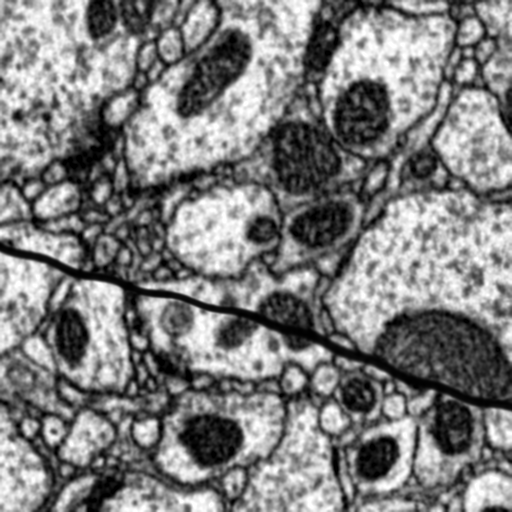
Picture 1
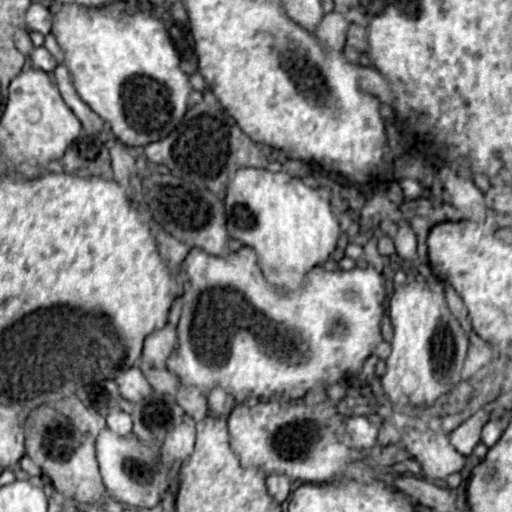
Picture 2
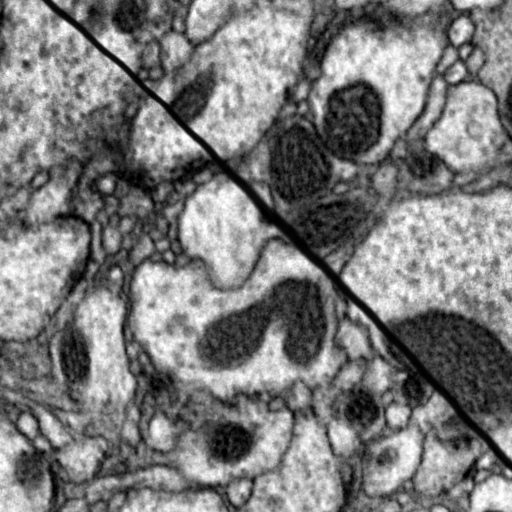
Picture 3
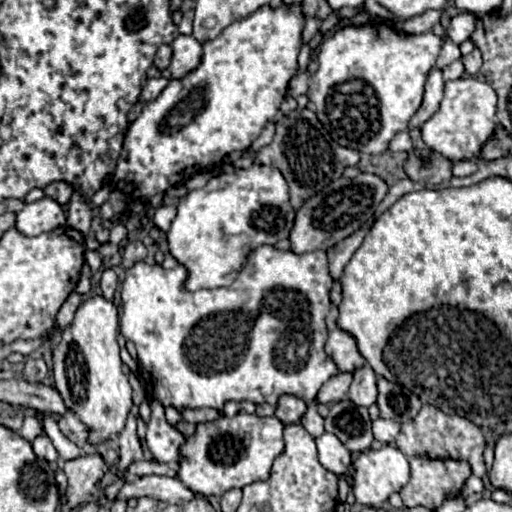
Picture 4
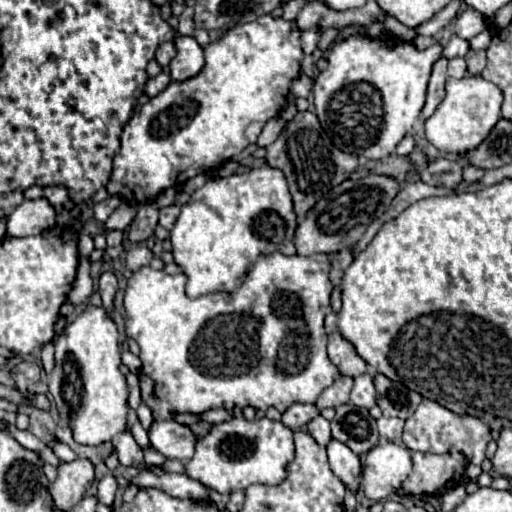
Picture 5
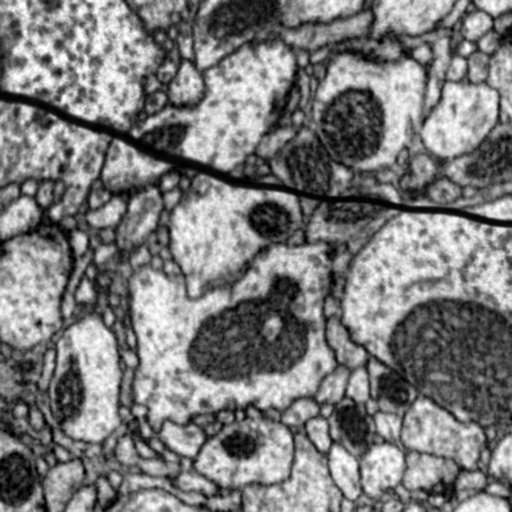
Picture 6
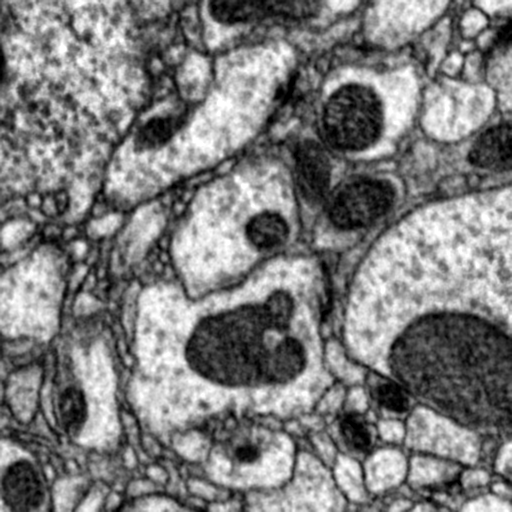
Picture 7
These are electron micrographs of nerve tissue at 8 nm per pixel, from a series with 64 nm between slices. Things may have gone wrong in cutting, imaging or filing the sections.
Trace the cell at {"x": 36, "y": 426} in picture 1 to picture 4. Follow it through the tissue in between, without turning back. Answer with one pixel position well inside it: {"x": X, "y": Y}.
{"x": 31, "y": 427}

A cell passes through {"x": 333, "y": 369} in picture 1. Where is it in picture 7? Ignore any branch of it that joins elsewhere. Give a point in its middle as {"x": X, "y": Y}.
{"x": 323, "y": 445}

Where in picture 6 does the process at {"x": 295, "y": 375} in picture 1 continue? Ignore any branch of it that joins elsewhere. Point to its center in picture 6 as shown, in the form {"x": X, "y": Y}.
{"x": 300, "y": 411}

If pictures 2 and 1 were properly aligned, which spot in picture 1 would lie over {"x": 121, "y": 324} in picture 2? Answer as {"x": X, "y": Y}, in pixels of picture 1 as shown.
{"x": 379, "y": 335}

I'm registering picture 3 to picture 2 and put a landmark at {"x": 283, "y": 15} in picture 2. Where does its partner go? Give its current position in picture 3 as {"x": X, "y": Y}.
{"x": 220, "y": 28}

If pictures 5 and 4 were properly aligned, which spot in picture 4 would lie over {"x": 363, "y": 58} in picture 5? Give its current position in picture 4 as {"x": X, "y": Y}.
{"x": 355, "y": 58}

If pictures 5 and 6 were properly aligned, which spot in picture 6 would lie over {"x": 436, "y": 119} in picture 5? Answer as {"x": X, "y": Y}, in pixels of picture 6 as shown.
{"x": 436, "y": 128}

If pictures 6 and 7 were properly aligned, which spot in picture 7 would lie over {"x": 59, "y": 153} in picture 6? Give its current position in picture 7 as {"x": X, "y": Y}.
{"x": 61, "y": 166}

